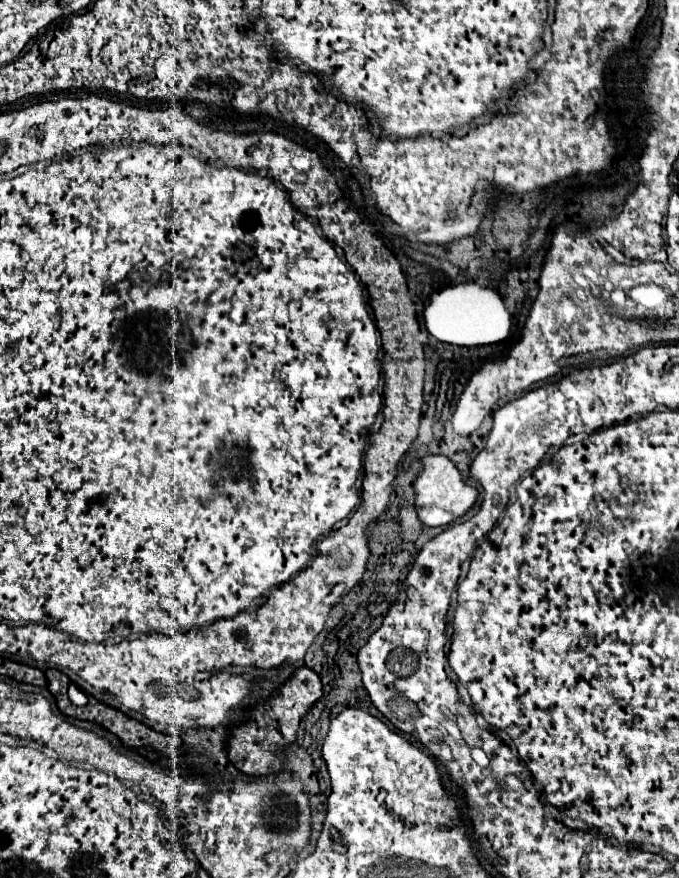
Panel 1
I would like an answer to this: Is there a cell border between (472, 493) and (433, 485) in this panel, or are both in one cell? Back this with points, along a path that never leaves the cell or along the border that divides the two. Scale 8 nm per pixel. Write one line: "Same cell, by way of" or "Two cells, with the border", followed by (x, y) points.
Same cell, by way of (451, 495)

